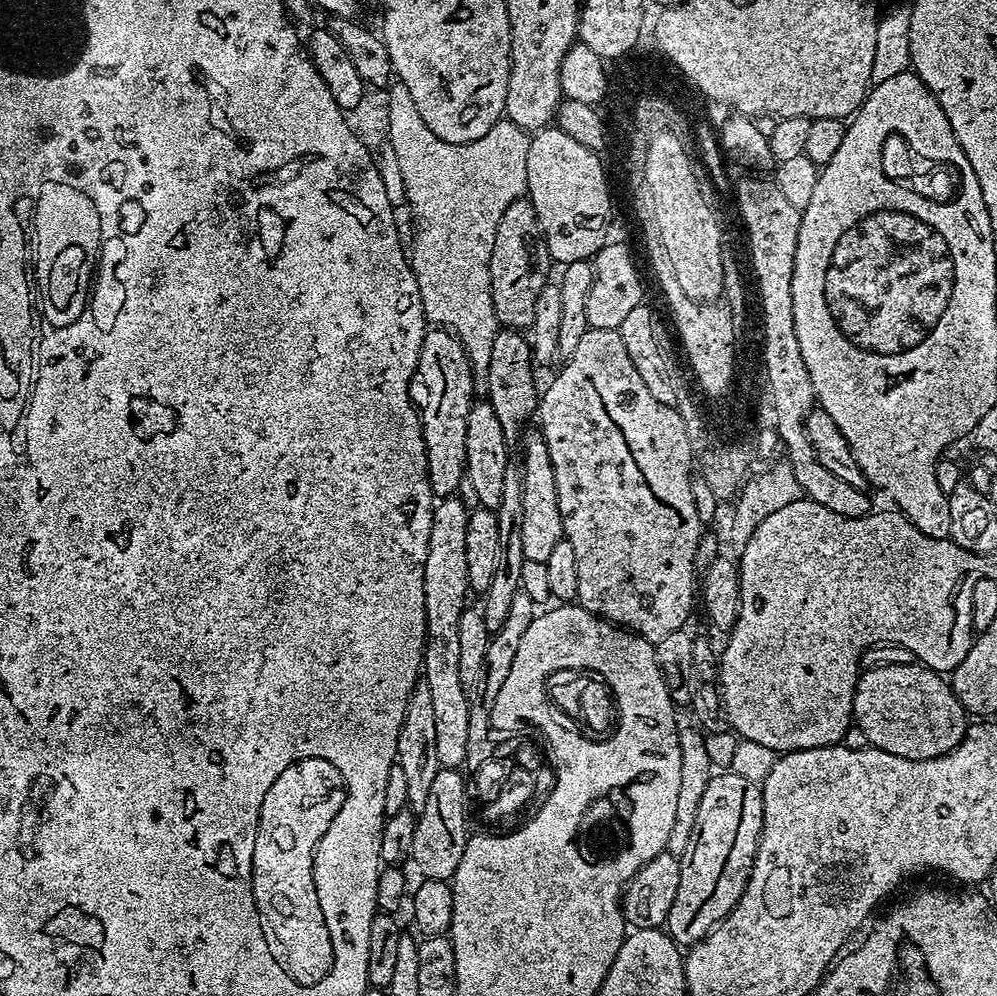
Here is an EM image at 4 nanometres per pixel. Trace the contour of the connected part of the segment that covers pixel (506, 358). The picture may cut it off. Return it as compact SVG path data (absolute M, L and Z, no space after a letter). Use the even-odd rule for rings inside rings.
M502 330L494 338L491 346L490 368L486 385L487 403L491 404L494 414L498 414L498 422L502 422L504 439L509 442L519 441L525 431L528 419L533 419L538 408L538 388L536 392L536 376L532 373L534 365L534 348L523 340L516 330Z

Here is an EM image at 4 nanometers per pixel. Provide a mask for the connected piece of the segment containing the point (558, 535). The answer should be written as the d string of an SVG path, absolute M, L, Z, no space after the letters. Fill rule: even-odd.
M528 430L523 433L524 460L522 459L522 554L530 562L542 562L550 558L554 546L564 539L562 514L558 510L558 490L554 486L554 466L550 462L550 450L546 450L544 435L538 430Z

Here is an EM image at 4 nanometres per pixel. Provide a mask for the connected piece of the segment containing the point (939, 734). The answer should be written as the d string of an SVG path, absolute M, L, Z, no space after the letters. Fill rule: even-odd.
M919 662L906 666L865 667L856 679L852 719L864 731L871 747L881 748L890 754L898 754L898 758L911 760L945 756L960 745L970 723L963 706L952 692L951 683L941 673L926 668Z

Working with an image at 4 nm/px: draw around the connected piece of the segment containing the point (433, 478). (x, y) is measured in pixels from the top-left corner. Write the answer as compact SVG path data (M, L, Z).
M439 326L425 331L408 393L412 396L416 414L420 417L433 497L453 495L457 491L456 487L465 483L466 422L468 411L474 403L472 388L474 389L472 367L458 338Z

